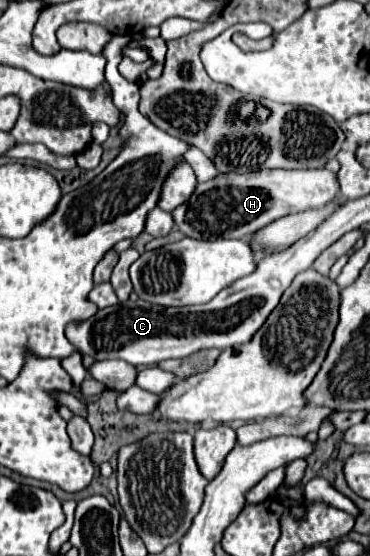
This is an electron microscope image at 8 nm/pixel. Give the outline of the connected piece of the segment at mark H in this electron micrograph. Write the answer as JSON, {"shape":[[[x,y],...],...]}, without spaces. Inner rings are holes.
{"shape":[[[324,167],[322,169],[298,169],[298,171],[260,169],[254,173],[246,173],[246,175],[222,173],[222,175],[216,175],[212,181],[200,183],[196,187],[194,195],[190,197],[190,201],[172,211],[172,217],[174,217],[176,227],[186,237],[194,237],[194,239],[218,239],[218,237],[222,237],[222,239],[246,239],[252,233],[256,233],[258,229],[266,227],[268,223],[272,223],[284,215],[324,207],[334,197],[338,197],[338,193],[340,193],[340,185],[338,185],[336,173],[332,173]]]}

